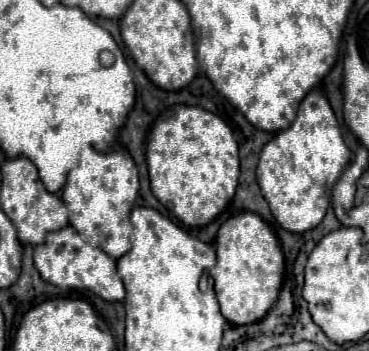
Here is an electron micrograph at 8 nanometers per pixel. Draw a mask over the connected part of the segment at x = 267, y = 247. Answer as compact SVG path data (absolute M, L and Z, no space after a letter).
M241 212L221 224L215 250L217 264L213 268L213 278L223 316L235 326L261 320L275 304L284 282L285 260L276 234L259 214Z

